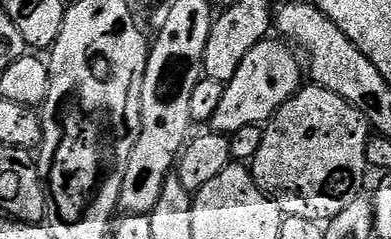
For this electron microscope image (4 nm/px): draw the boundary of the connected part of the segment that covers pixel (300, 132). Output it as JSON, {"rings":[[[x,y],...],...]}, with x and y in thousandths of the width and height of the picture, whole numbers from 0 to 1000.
{"rings":[[[770,364],[698,477],[675,536],[670,615],[639,674],[639,715],[678,820],[706,841],[729,904],[793,912],[836,929],[852,921],[895,845],[923,833],[931,732],[946,720],[936,661],[936,611],[946,582],[941,498],[885,410],[831,368]]]}

